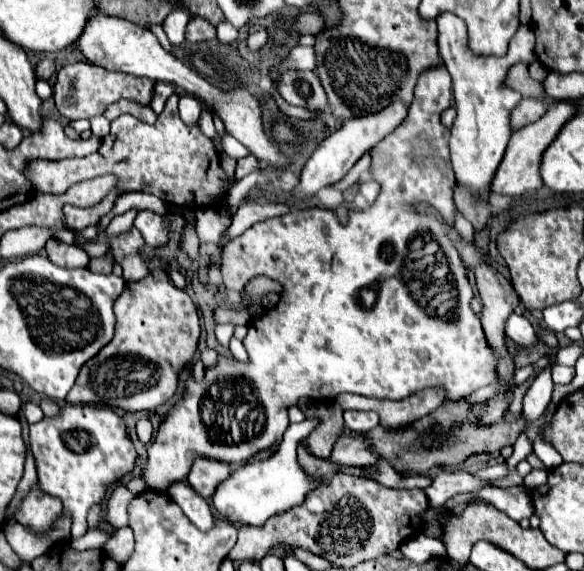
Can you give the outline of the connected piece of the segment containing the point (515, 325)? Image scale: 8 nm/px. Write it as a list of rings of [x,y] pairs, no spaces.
[[[519,315],[509,317],[505,333],[509,339],[513,339],[517,345],[521,345],[525,349],[533,349],[539,345],[539,337],[537,337],[533,325],[529,323],[529,319],[525,319],[525,317],[519,317]]]

